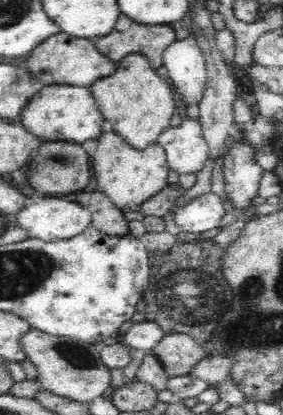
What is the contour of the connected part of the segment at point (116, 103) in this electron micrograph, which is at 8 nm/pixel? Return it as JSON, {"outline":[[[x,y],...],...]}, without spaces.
{"outline":[[[133,53],[127,55],[119,62],[116,71],[97,80],[89,87],[94,100],[101,110],[102,117],[113,123],[113,132],[121,135],[122,139],[135,150],[145,150],[149,145],[154,145],[158,138],[170,127],[171,116],[175,113],[175,97],[173,87],[169,80],[159,77],[151,68],[145,55]]]}

